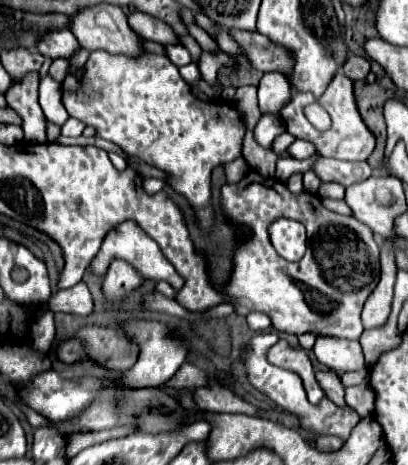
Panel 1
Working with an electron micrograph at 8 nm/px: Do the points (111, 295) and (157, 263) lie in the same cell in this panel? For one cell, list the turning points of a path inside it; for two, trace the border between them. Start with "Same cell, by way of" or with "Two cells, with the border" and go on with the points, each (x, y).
Two cells, with the border (104, 276), (108, 272), (111, 262), (121, 259), (131, 264), (144, 279)

